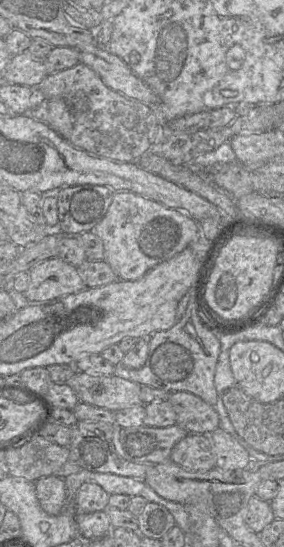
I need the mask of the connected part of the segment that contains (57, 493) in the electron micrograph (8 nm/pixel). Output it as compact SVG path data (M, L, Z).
M42 477L35 481L37 500L48 515L56 516L67 510L67 490L63 478Z

